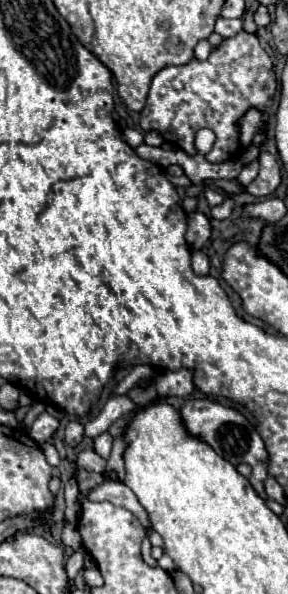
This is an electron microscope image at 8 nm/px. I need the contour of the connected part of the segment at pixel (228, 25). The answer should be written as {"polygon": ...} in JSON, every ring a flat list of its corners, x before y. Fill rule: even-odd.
{"polygon":[[219,18,215,23,215,32,223,38,231,38,231,36,235,36,241,28,243,28,243,20,241,20,241,18,235,18,235,20]]}

